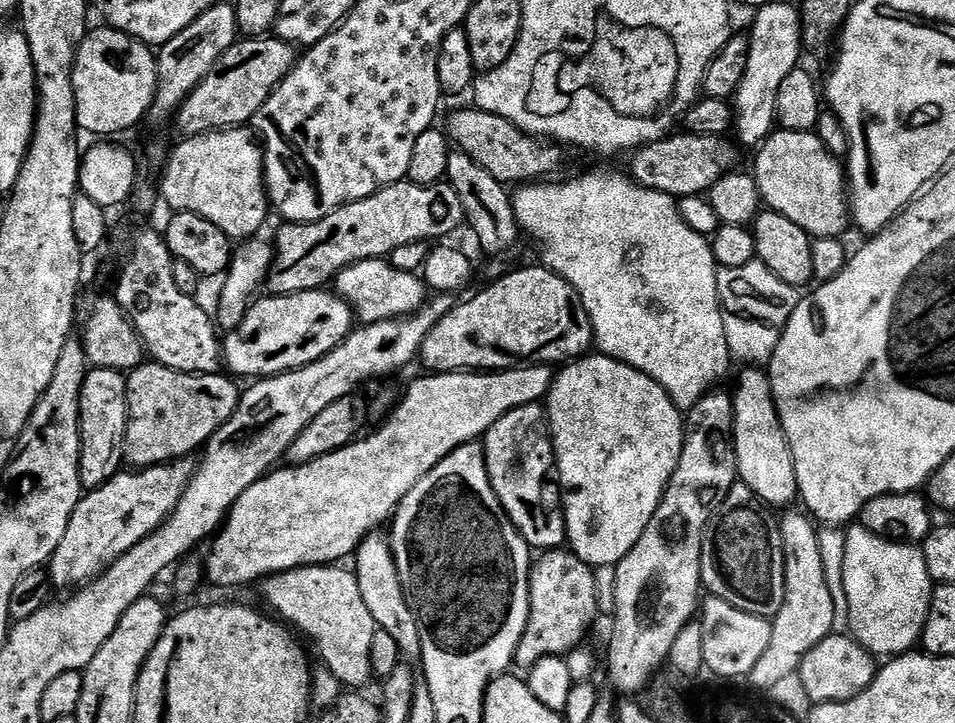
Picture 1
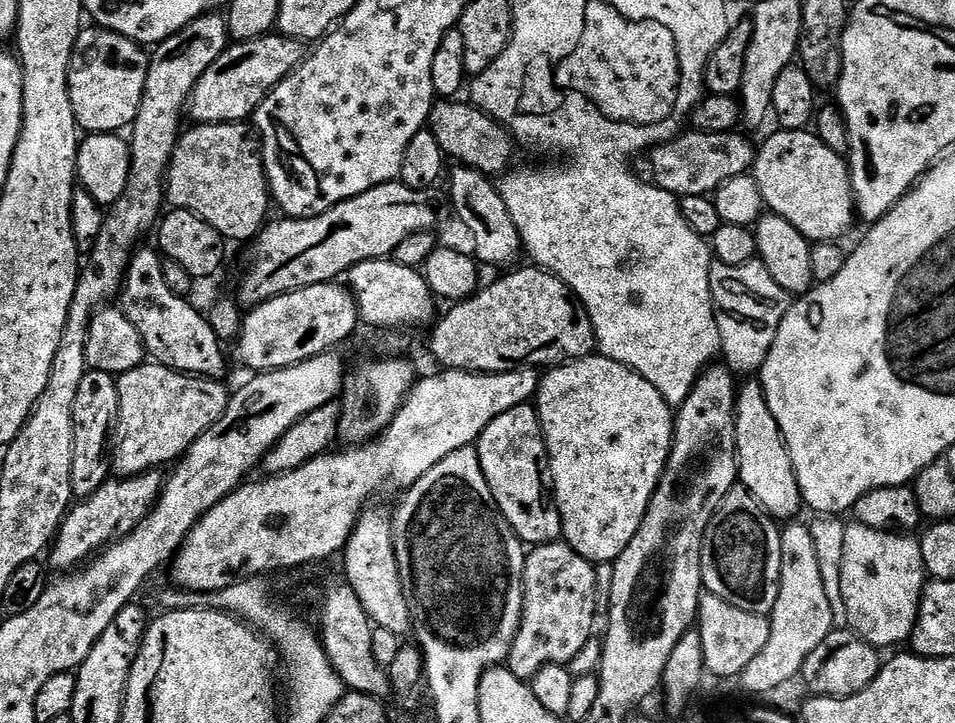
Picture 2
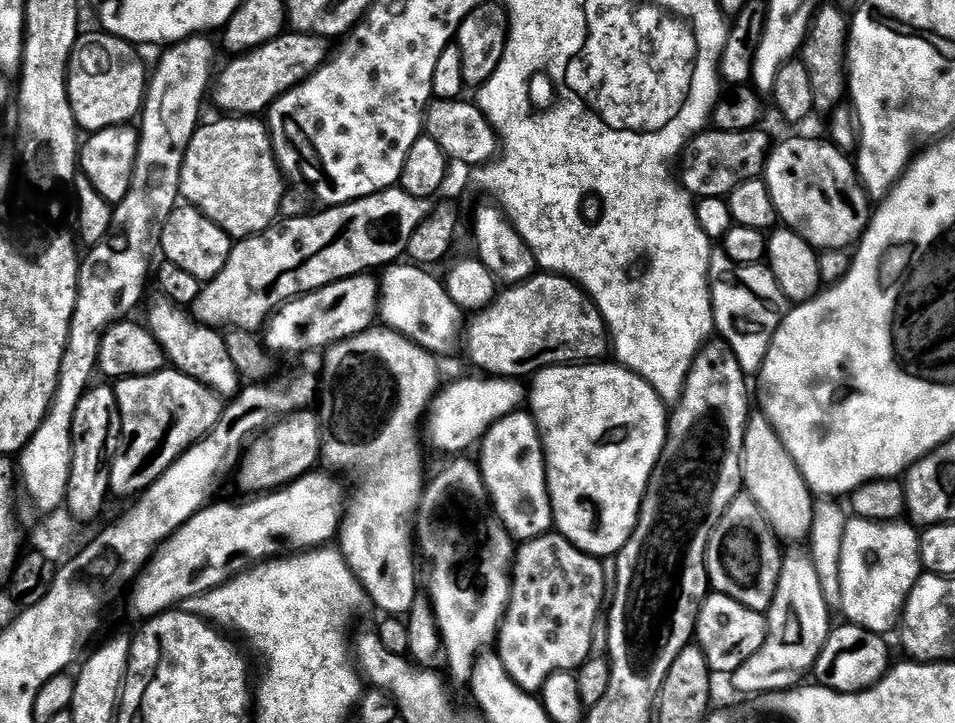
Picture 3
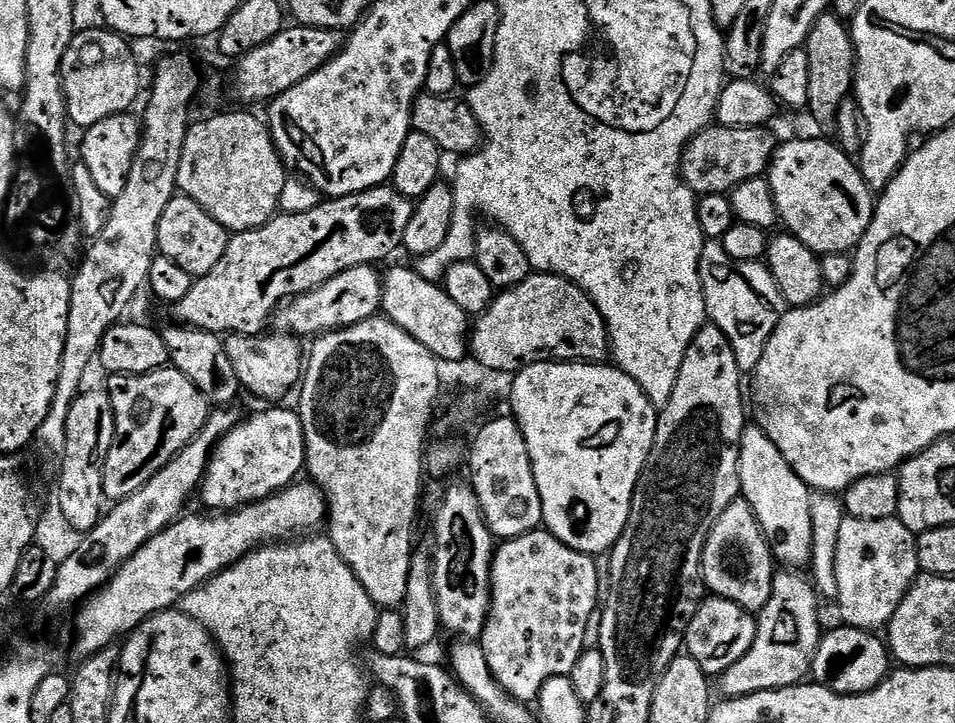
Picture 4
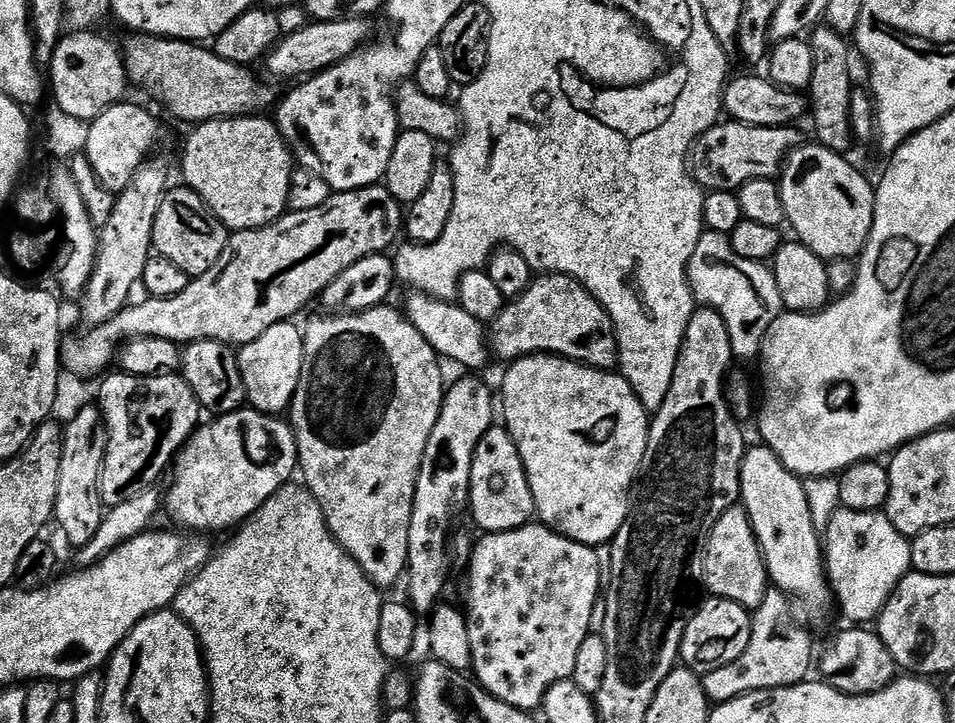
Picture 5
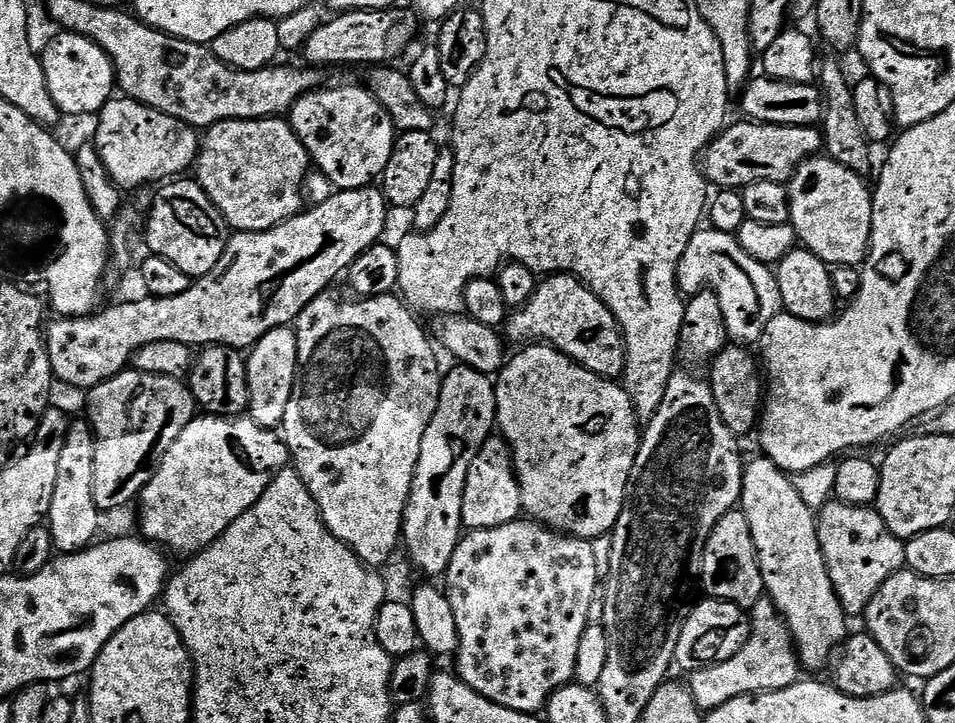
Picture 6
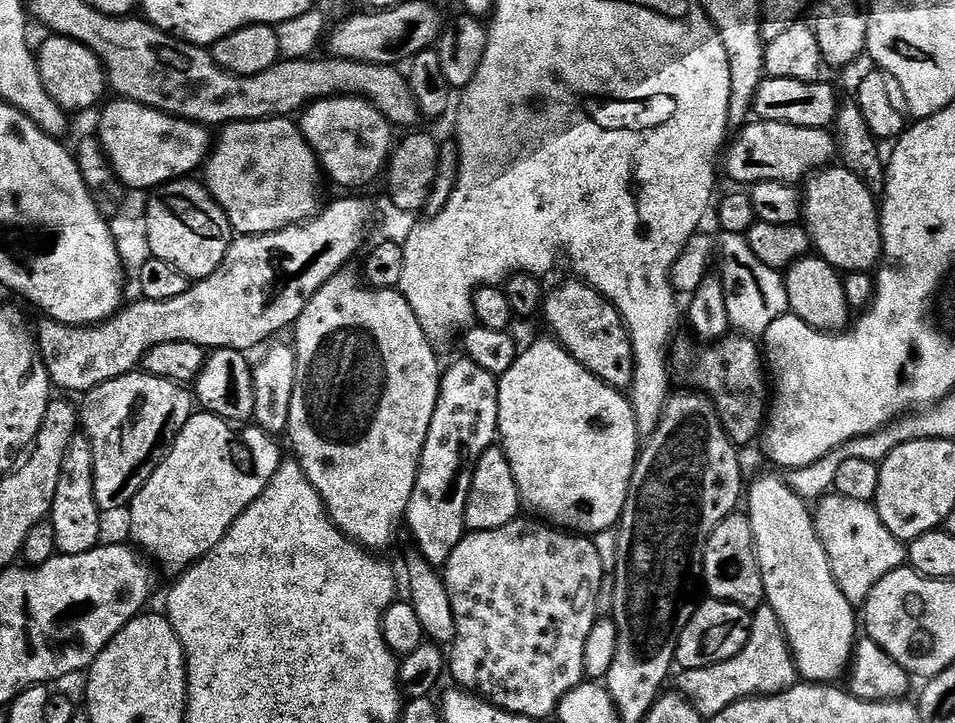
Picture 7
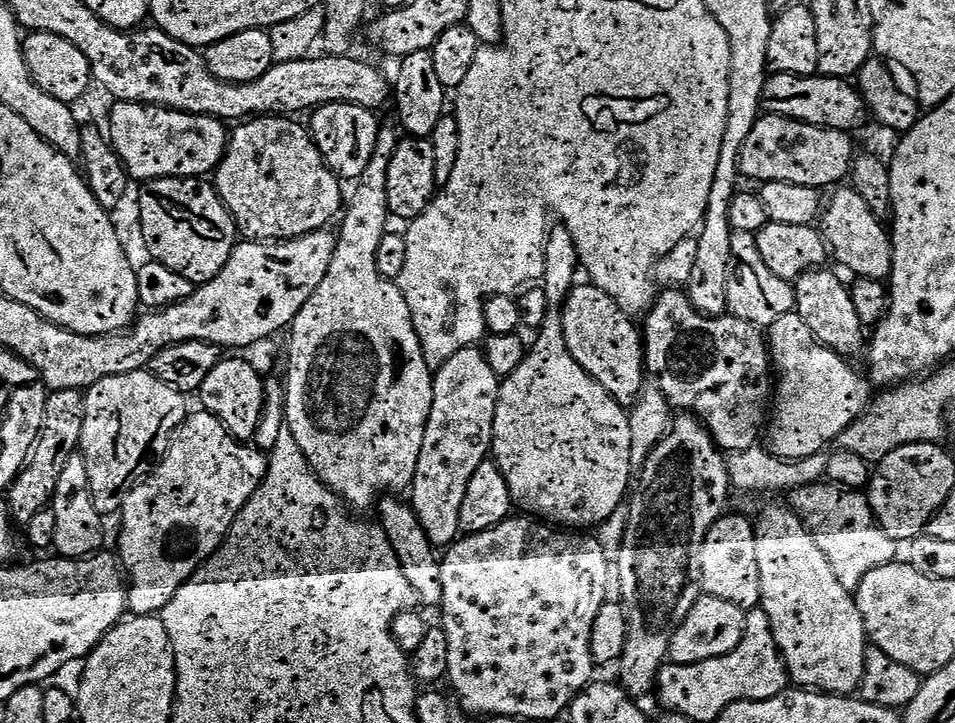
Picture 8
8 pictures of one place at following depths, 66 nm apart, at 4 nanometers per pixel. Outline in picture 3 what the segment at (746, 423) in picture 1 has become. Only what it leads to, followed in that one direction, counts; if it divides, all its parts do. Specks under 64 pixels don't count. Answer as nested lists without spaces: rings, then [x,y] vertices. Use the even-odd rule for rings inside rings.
[[[752,414],[744,431],[744,482],[747,495],[763,510],[777,537],[785,541],[807,537],[812,530],[814,494],[808,489],[794,458],[763,414]]]

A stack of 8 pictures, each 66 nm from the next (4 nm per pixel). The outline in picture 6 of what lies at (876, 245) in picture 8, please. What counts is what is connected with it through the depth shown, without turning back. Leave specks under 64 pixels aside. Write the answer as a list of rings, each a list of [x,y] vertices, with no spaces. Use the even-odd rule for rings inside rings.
[[[817,154],[802,162],[787,185],[790,198],[790,221],[796,229],[799,243],[808,251],[822,258],[829,266],[856,268],[868,259],[868,250],[872,246],[872,192],[864,185],[865,177],[834,162],[826,154]]]

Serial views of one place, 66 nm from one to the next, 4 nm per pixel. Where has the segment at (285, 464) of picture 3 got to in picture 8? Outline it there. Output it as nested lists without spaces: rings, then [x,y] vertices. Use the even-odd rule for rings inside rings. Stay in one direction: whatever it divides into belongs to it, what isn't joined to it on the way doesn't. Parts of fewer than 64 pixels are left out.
[[[203,410],[195,412],[176,429],[172,435],[172,443],[168,445],[168,452],[160,463],[153,467],[152,475],[144,477],[128,495],[118,516],[118,564],[130,581],[127,585],[127,611],[132,616],[154,616],[163,613],[170,598],[174,598],[180,587],[187,580],[193,579],[201,566],[207,564],[220,549],[236,521],[236,515],[256,493],[256,487],[264,481],[264,475],[268,472],[268,456],[265,453],[255,446],[235,440],[225,430],[218,417]]]

